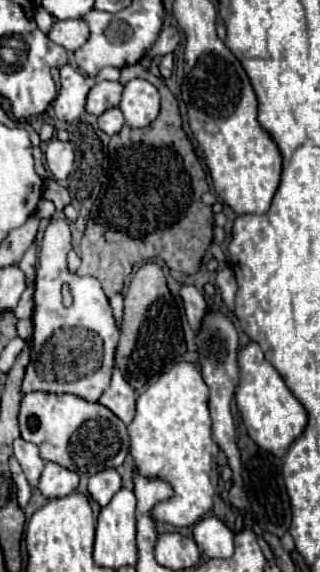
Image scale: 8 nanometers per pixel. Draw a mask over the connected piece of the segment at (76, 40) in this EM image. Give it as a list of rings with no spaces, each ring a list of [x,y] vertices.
[[[81,19],[55,21],[51,31],[47,33],[47,37],[53,43],[65,47],[67,51],[75,51],[75,49],[79,49],[89,39],[89,29],[87,29],[85,21],[81,21]]]

